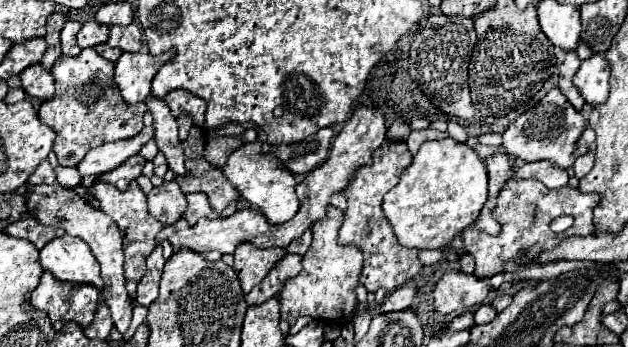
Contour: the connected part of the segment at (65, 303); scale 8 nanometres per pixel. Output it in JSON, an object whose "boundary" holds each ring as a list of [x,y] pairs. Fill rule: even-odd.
{"boundary":[[[44,273],[30,301],[36,309],[48,313],[52,327],[58,331],[66,321],[74,321],[82,329],[90,327],[96,317],[98,297],[100,291],[94,285],[64,283],[52,273]]]}

